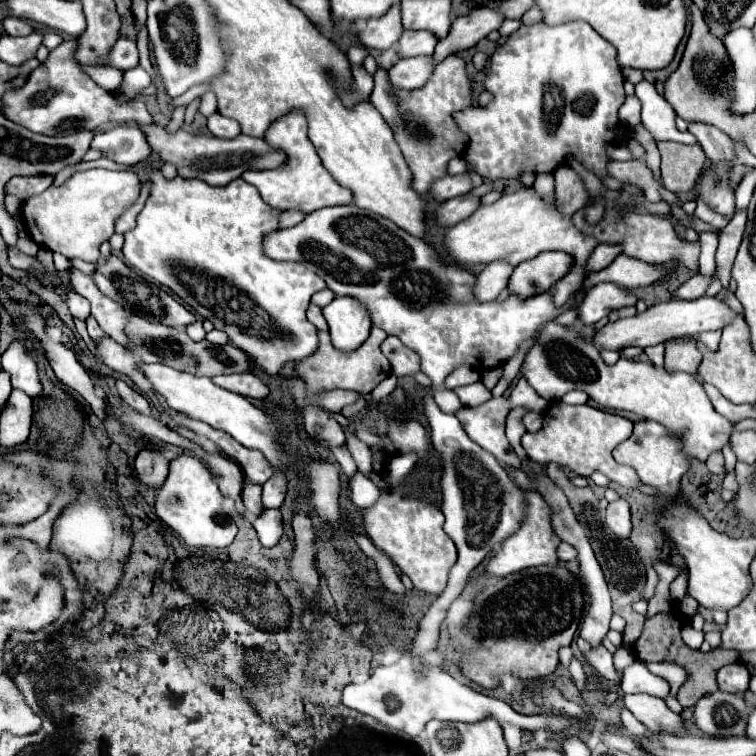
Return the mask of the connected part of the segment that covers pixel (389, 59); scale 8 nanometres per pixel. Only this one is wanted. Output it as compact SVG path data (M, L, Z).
M392 46L392 48L388 48L388 50L384 50L384 52L378 56L378 64L380 64L380 66L384 66L384 68L392 68L398 60L400 60L400 54L396 52L396 48L394 48L394 46Z

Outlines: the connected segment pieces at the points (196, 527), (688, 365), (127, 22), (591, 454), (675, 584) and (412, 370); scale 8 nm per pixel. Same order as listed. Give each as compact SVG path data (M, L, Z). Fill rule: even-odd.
M188 454L172 460L170 474L162 490L156 494L156 514L166 526L180 534L188 546L194 548L226 548L234 542L238 532L232 516L226 514L224 496L214 480L214 474L202 460Z
M668 340L666 342L666 368L670 372L682 370L688 374L698 372L702 356L700 350L696 348L696 340Z
M130 14L130 16L122 16L120 22L122 22L122 28L120 28L118 36L120 36L120 38L130 38L130 40L136 42L136 38L138 38L138 30L140 30L142 24L140 24L132 14Z
M562 402L550 404L544 416L546 418L544 418L542 430L522 436L522 448L526 450L530 460L540 464L556 462L560 466L568 466L580 476L590 476L594 470L598 470L620 486L626 486L626 488L640 486L638 474L630 466L622 466L612 458L612 450L632 434L632 422L628 418L607 413L588 404L568 406ZM584 434L586 434L586 440L584 440Z
M682 572L678 577L674 579L670 585L670 597L673 600L681 600L687 594L688 586L688 572Z
M388 336L382 342L382 354L388 358L396 376L414 376L420 370L420 358L416 356L416 352L400 344L396 336Z

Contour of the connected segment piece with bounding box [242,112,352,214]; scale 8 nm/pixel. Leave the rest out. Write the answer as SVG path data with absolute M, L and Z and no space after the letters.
M290 112L290 116L280 116L276 124L270 124L268 132L264 134L264 140L272 148L280 148L282 152L286 152L286 162L282 164L282 168L276 170L248 170L242 174L242 180L256 186L266 204L282 212L300 210L304 214L310 214L312 210L320 210L324 206L352 202L352 192L348 188L342 188L330 176L330 172L322 166L314 144L308 140L308 120L304 112Z

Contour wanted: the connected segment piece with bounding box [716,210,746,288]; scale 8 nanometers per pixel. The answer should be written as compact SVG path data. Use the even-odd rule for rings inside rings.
M736 210L736 216L728 222L726 228L722 228L720 246L718 246L718 252L716 252L716 268L720 268L720 278L718 280L724 284L724 288L728 288L726 270L732 268L732 262L734 262L736 252L738 252L740 242L742 242L744 226L746 226L746 212Z

